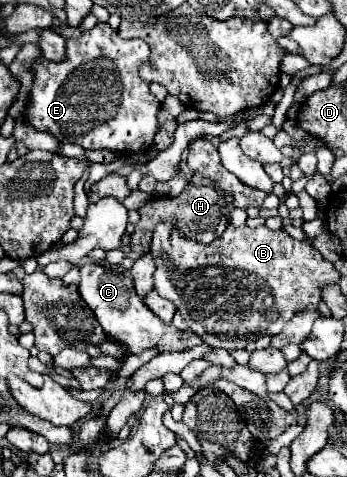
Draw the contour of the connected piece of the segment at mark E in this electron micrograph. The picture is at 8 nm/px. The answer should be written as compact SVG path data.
M99 21L91 31L67 39L67 59L63 63L45 59L31 63L35 77L25 113L27 121L37 131L47 131L61 143L75 143L83 149L147 153L159 131L157 111L161 107L149 83L139 77L139 67L147 59L149 47L143 39L125 41L109 23Z

